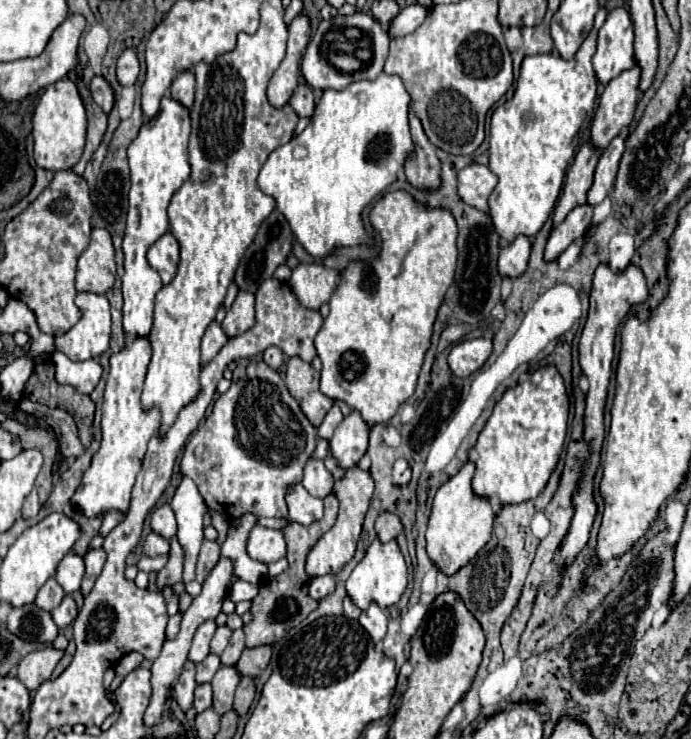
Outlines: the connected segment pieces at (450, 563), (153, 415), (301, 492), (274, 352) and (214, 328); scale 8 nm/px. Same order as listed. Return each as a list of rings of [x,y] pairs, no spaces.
[[[468,461],[448,483],[444,483],[438,489],[434,497],[434,509],[428,519],[428,531],[426,531],[428,557],[434,561],[438,571],[442,571],[448,577],[466,567],[466,563],[474,559],[474,555],[478,555],[478,551],[490,541],[492,533],[494,513],[488,499],[474,495],[470,485],[472,473],[474,465]]]
[[[134,337],[130,345],[126,345],[122,351],[110,355],[110,373],[106,379],[102,403],[102,445],[94,453],[92,463],[82,477],[82,485],[76,489],[72,497],[72,503],[86,517],[108,513],[112,509],[128,511],[138,467],[142,465],[150,437],[160,427],[160,409],[144,409],[140,403],[142,383],[146,379],[150,357],[150,337]]]
[[[294,483],[288,487],[286,493],[286,503],[288,503],[288,519],[310,525],[312,521],[318,521],[324,515],[324,501],[320,497],[310,495],[302,483]]]
[[[268,347],[266,351],[264,351],[264,357],[262,357],[270,367],[274,367],[274,369],[278,369],[282,363],[284,363],[284,353],[282,353],[282,349],[280,347]]]
[[[212,321],[202,339],[202,365],[208,365],[218,355],[218,351],[226,345],[226,341],[228,341],[228,337],[222,331],[222,327]]]

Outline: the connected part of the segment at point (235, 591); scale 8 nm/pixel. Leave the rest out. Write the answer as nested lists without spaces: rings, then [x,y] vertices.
[[[236,581],[236,583],[232,583],[228,597],[234,603],[238,603],[238,601],[244,601],[244,599],[254,599],[256,595],[258,595],[258,585],[252,585],[252,583],[246,583],[246,581]]]

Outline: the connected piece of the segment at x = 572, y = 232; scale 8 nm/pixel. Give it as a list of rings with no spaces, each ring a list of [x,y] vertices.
[[[588,203],[574,207],[566,215],[566,219],[552,231],[552,235],[548,239],[548,245],[546,245],[546,253],[544,253],[546,261],[556,259],[574,239],[584,235],[584,231],[592,223],[592,215],[594,215],[594,207],[588,205]]]

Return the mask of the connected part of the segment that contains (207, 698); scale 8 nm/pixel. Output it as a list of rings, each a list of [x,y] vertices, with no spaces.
[[[202,683],[196,687],[196,693],[194,693],[194,707],[196,711],[204,711],[212,705],[212,685],[210,683]]]

